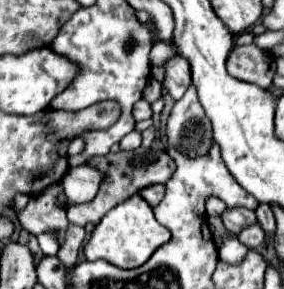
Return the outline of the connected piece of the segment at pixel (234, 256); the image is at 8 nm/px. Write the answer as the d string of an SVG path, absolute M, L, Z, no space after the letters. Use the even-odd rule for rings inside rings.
M231 239L231 241L225 241L223 247L219 249L219 257L223 263L229 263L229 265L239 265L247 255L247 249L239 243L239 239Z

